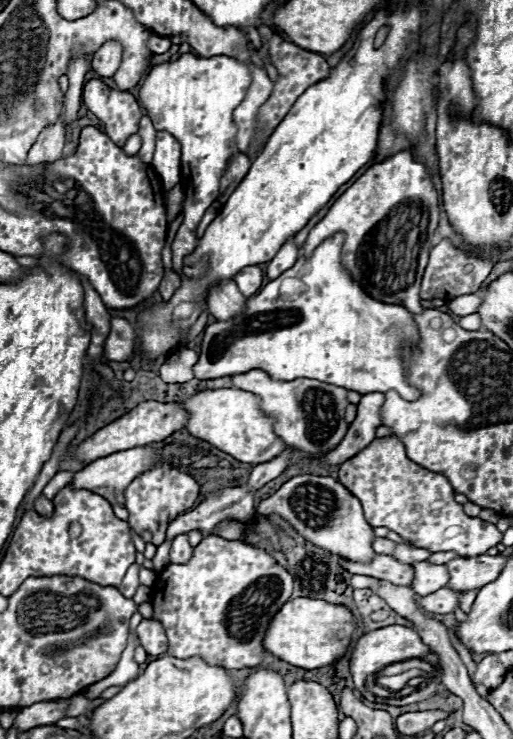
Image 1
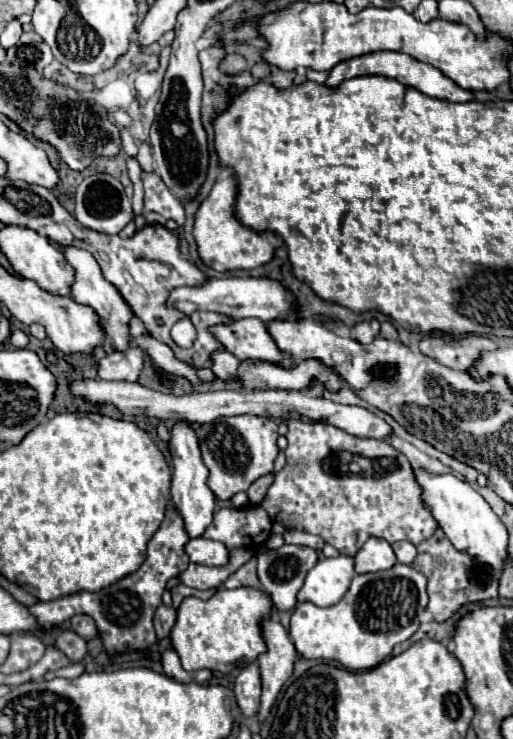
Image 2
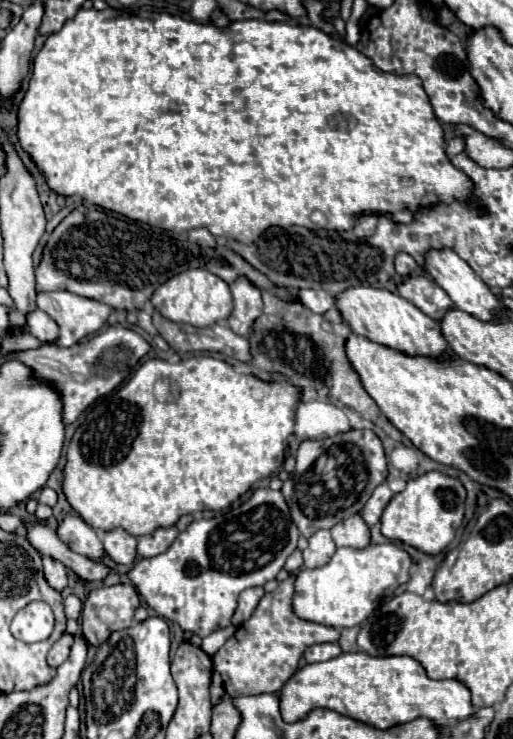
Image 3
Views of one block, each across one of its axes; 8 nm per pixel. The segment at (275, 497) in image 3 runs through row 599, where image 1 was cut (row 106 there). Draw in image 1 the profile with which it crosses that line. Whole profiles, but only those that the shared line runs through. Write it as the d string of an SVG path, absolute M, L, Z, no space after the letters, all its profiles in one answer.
M182 54L174 62L152 66L138 92L138 102L146 110L146 116L154 122L156 130L170 132L182 144L182 190L184 190L184 220L172 242L174 270L186 278L200 278L208 266L204 256L196 266L184 266L184 258L198 246L198 224L206 208L216 202L220 178L228 162L238 154L234 122L234 108L244 100L252 84L250 68L232 56L200 58L196 54Z

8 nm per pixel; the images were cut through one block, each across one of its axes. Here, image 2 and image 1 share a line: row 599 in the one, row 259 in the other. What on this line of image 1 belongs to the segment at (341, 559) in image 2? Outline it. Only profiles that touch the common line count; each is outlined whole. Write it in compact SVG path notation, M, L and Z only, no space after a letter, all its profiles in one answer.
M332 234L312 252L310 258L300 256L298 262L280 278L268 282L260 288L260 292L250 296L240 314L230 320L216 320L214 324L206 326L200 358L194 366L194 376L198 380L210 380L258 368L264 370L272 380L312 378L358 394L396 390L406 400L418 398L420 392L406 384L406 370L402 362L404 342L418 340L418 330L404 306L378 302L352 280L340 260L342 244L344 234Z

